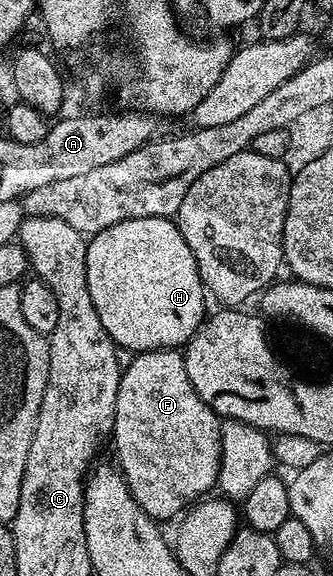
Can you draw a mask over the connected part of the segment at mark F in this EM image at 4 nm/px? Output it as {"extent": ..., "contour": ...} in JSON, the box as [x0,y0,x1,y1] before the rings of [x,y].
{"extent":[110,348,221,522],"contour":[[[153,348],[133,355],[130,366],[121,371],[116,416],[112,419],[110,433],[111,439],[116,439],[115,463],[124,473],[130,494],[153,520],[165,522],[171,516],[179,517],[185,509],[211,493],[211,488],[217,487],[221,423],[221,417],[216,415],[213,408],[198,398],[186,374],[186,362],[179,351]]]}

